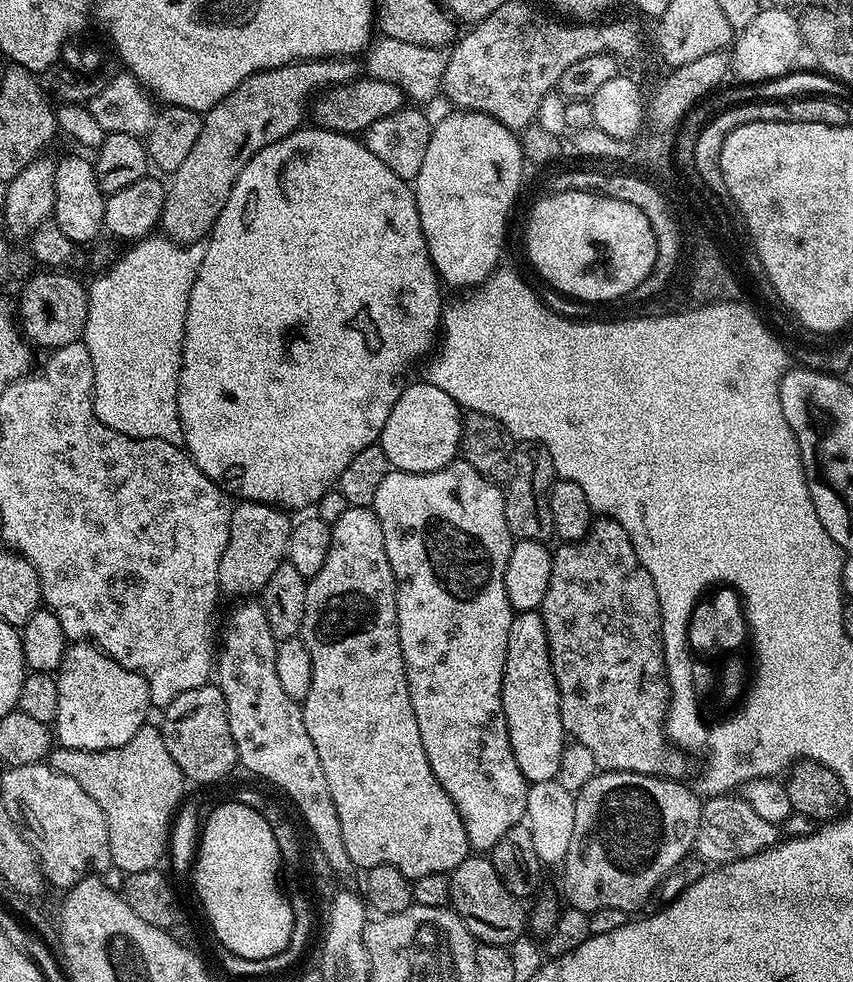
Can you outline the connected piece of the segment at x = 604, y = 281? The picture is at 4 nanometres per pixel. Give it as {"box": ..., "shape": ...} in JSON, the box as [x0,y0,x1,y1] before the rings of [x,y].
{"box":[524,190,658,300],"shape":[[[556,190],[551,193],[553,196],[544,196],[532,208],[532,213],[528,216],[528,233],[524,240],[528,243],[528,260],[540,271],[540,276],[544,280],[549,280],[560,292],[565,292],[568,296],[577,296],[580,300],[616,300],[619,296],[635,293],[636,287],[640,285],[652,273],[652,268],[656,265],[658,249],[656,247],[656,235],[642,210],[638,206],[630,206],[630,202],[615,200],[613,196],[599,196],[596,192],[573,192],[571,190]]]}

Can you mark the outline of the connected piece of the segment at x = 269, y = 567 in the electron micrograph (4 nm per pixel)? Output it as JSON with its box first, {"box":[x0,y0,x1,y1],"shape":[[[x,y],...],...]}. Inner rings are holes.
{"box":[218,500,294,598],"shape":[[[257,500],[237,503],[230,518],[230,534],[226,550],[222,550],[222,562],[218,566],[221,589],[233,592],[236,598],[244,598],[247,592],[259,593],[266,586],[270,574],[285,563],[288,554],[288,539],[294,520],[285,509],[274,504],[263,504]]]}

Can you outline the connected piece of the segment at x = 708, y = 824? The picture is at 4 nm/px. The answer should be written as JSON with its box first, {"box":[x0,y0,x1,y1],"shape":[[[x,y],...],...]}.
{"box":[694,794,777,866],"shape":[[[716,794],[703,801],[700,809],[700,828],[696,831],[694,852],[708,866],[723,866],[733,860],[745,860],[764,848],[777,843],[777,825],[762,818],[744,798],[736,794]]]}

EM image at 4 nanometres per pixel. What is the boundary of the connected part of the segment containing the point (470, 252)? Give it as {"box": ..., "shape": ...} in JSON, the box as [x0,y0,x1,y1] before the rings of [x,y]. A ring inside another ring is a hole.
{"box":[414,110,526,290],"shape":[[[452,110],[452,113],[449,116],[444,116],[440,121],[435,121],[434,127],[432,129],[432,137],[430,138],[430,142],[426,146],[426,158],[422,158],[422,170],[418,175],[416,175],[416,179],[414,181],[414,195],[416,197],[416,209],[418,210],[418,218],[420,219],[420,225],[422,226],[422,234],[424,235],[424,240],[428,243],[428,253],[430,254],[430,258],[432,259],[432,265],[436,268],[436,275],[440,277],[441,281],[445,285],[448,284],[452,288],[468,288],[464,290],[472,290],[477,286],[484,283],[485,280],[488,279],[489,276],[492,275],[494,269],[497,267],[496,264],[500,260],[500,251],[504,248],[504,235],[508,232],[508,215],[512,212],[512,203],[516,200],[516,195],[520,192],[520,179],[524,176],[524,168],[526,169],[526,161],[524,158],[524,151],[520,149],[520,136],[517,135],[513,129],[506,127],[502,122],[498,122],[493,116],[488,116],[485,112],[469,112],[467,110]]]}

